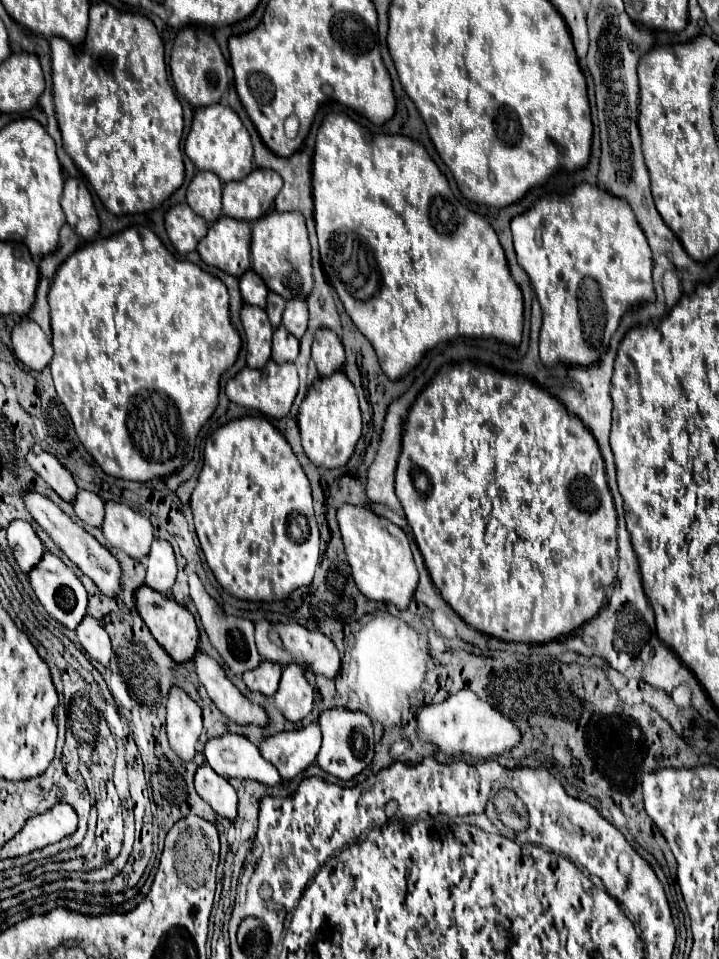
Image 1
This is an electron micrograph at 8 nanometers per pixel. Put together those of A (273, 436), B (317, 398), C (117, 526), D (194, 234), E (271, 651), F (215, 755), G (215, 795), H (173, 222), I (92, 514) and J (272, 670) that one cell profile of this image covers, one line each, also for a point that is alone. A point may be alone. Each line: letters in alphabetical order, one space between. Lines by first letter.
A
B
C
D H
E
F
G
I
J

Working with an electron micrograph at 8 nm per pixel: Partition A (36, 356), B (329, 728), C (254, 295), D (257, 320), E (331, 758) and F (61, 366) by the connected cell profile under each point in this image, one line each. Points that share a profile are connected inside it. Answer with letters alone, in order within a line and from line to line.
A
B E
C
D
F

